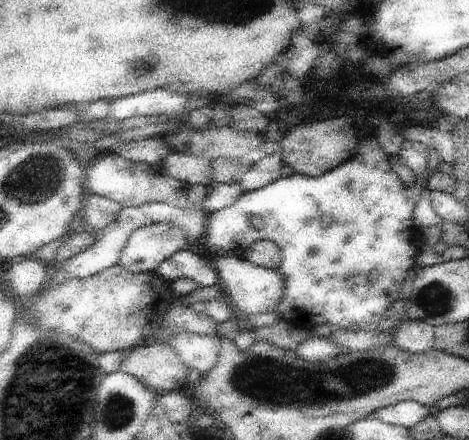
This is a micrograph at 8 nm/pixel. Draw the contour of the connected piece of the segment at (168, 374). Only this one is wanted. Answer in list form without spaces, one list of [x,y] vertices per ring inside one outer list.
[[[169,343],[134,347],[120,366],[120,371],[134,376],[154,392],[177,390],[188,379],[188,369]]]

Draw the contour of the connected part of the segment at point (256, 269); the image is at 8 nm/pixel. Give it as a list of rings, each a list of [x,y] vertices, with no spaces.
[[[222,252],[213,257],[212,263],[218,272],[225,298],[234,306],[237,316],[255,318],[260,313],[278,312],[280,302],[285,294],[285,277],[279,269],[268,269],[261,265],[254,265],[243,256],[232,252]]]

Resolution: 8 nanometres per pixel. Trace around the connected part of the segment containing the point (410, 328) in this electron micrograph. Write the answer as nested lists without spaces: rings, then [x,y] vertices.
[[[400,320],[392,330],[393,344],[405,352],[425,354],[434,347],[435,327],[429,323]]]

